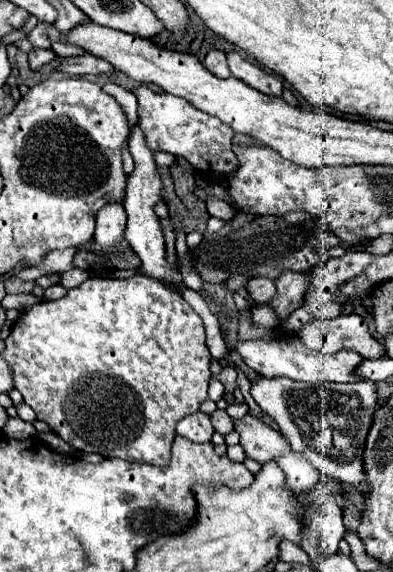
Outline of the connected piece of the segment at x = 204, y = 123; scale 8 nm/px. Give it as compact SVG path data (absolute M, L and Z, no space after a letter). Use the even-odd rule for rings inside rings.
M145 84L133 90L133 94L139 100L139 128L143 130L145 142L151 150L163 150L173 156L183 156L209 180L231 178L231 172L235 172L235 168L239 166L231 150L231 138L235 134L231 126L223 124L211 114L197 110L183 98L175 98L167 92L155 92Z

